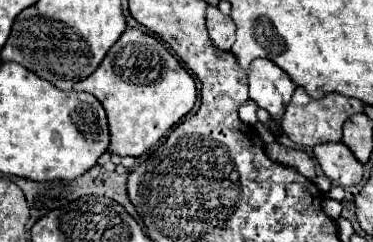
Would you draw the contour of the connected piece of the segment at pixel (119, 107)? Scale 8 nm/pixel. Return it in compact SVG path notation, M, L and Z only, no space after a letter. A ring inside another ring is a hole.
M127 27L95 73L75 83L73 89L87 91L103 103L111 133L109 149L121 157L139 157L159 143L161 137L193 109L197 99L197 85L187 69L183 69L157 37L139 27Z

